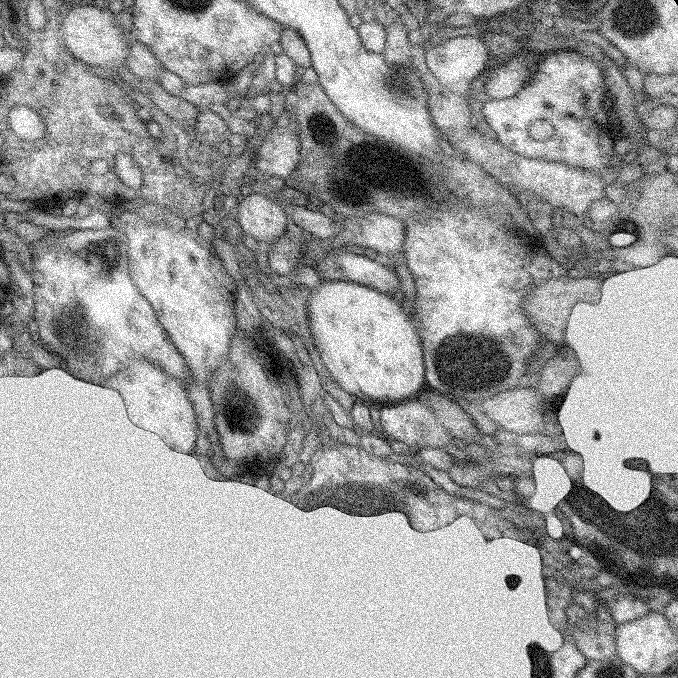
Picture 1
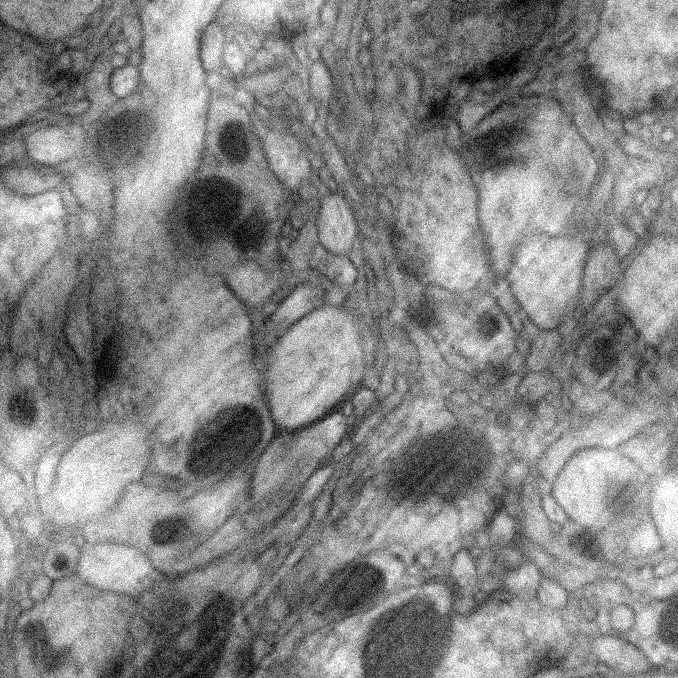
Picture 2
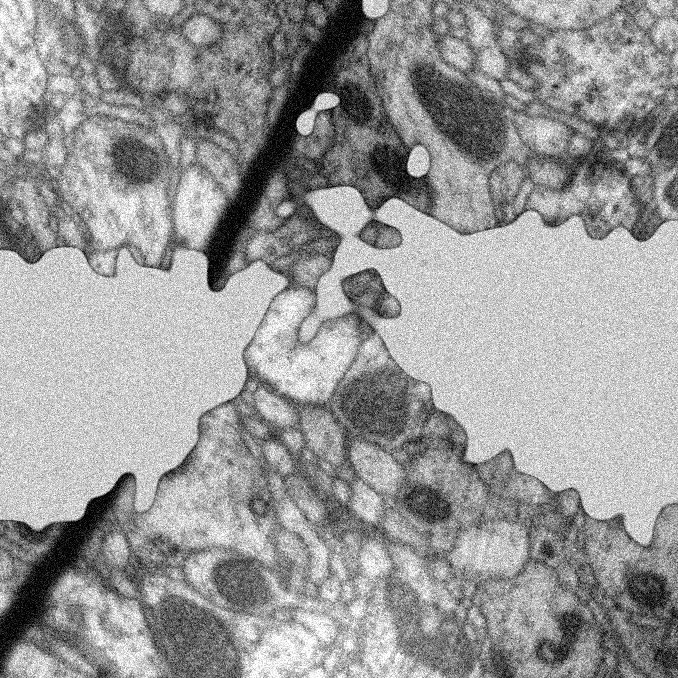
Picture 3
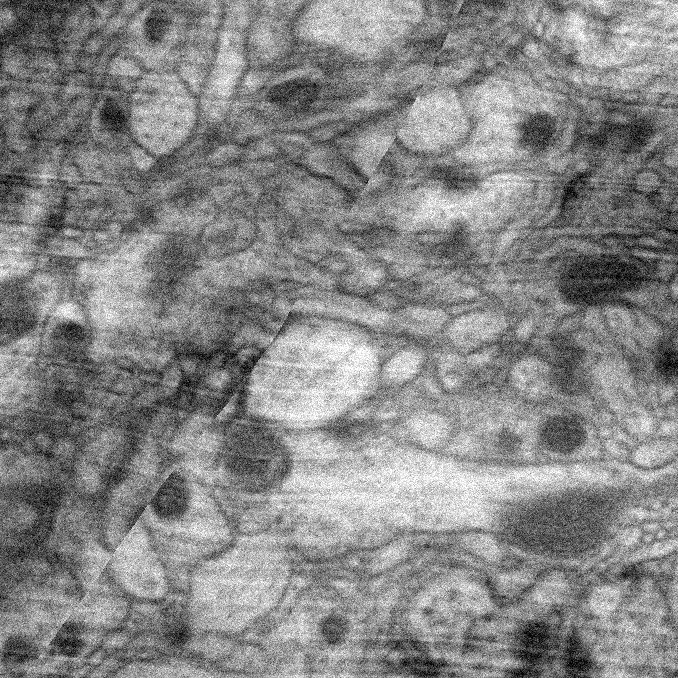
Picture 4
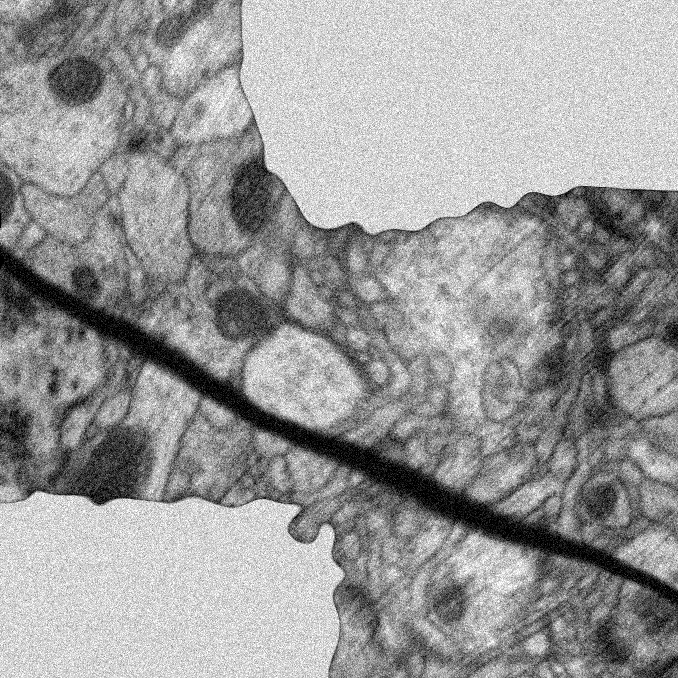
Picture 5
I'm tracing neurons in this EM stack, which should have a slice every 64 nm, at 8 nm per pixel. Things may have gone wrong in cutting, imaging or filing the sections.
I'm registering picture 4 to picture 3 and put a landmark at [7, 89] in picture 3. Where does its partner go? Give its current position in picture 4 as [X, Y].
[581, 35]

